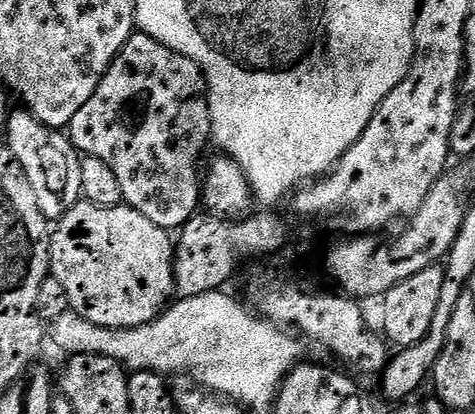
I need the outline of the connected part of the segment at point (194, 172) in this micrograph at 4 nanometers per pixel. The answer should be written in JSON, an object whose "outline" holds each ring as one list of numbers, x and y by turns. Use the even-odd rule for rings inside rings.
{"outline":[[142,32,132,33,121,53,109,64,93,96,89,96,89,104,73,116,69,137,80,155,110,162,113,172,117,172,117,181,121,183,124,203,163,230,178,231,200,213,203,153,207,150,207,142,209,146,212,141,207,79,203,76,203,69,193,60,162,46,156,38]]}

